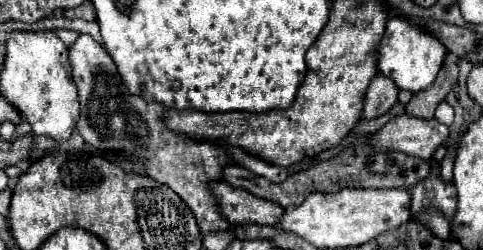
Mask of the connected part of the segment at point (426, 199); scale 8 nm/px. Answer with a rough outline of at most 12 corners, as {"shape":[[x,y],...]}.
{"shape":[[436,174],[412,186],[412,214],[440,208],[456,212],[454,184]]}

